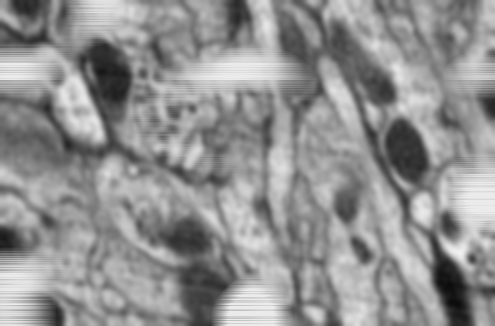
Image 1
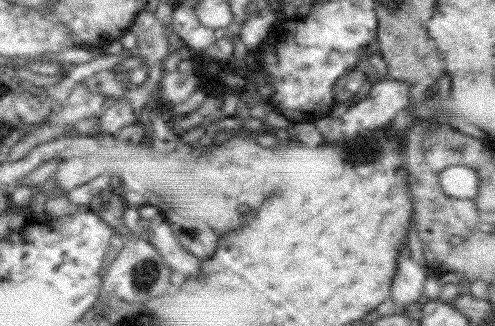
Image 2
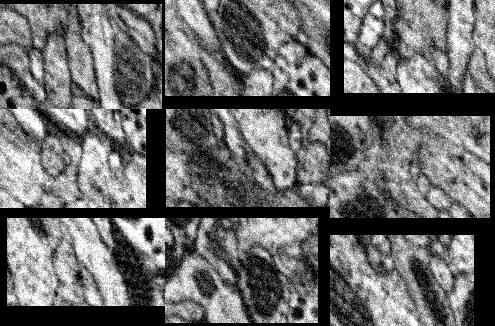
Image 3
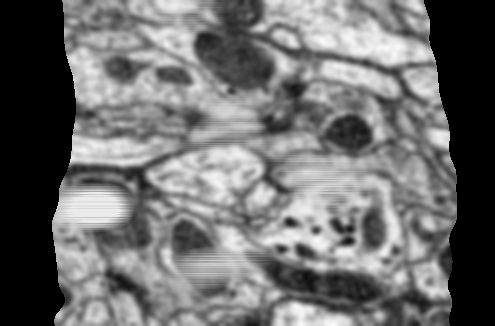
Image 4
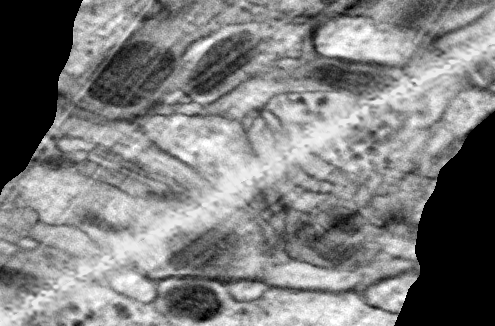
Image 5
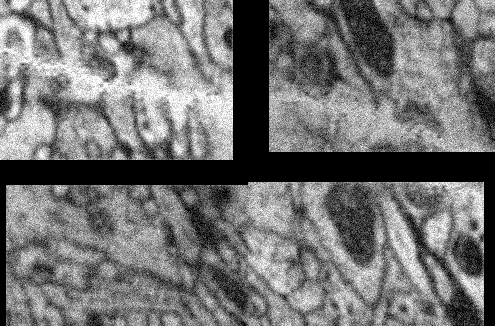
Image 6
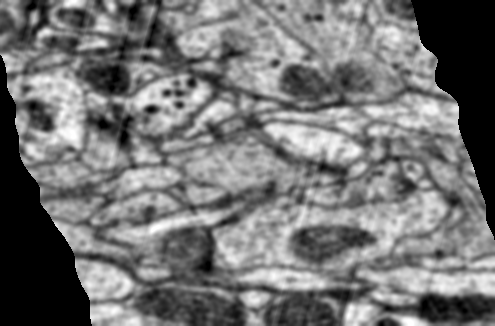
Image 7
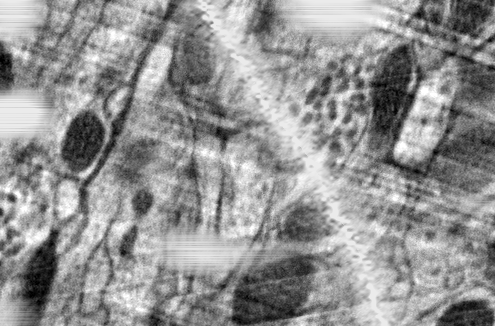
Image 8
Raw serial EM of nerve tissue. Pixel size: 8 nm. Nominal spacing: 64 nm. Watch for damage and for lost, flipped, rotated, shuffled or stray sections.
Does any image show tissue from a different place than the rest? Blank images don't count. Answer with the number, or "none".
2

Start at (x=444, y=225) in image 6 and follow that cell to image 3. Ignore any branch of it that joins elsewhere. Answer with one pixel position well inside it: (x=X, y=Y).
(x=257, y=86)

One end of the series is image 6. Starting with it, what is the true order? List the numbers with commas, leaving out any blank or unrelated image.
6, 7, 3, 1, 8, 5, 4

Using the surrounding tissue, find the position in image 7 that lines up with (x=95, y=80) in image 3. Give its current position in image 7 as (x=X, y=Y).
(x=173, y=210)

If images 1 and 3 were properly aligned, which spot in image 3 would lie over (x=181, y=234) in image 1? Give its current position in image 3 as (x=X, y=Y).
(x=182, y=115)

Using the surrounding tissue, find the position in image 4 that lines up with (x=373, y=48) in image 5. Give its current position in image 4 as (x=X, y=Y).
(x=332, y=321)

